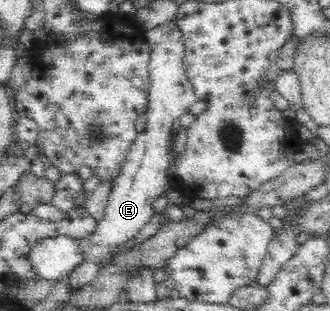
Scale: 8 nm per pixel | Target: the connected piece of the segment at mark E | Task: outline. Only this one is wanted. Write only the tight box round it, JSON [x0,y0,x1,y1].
[78,22,199,271]

